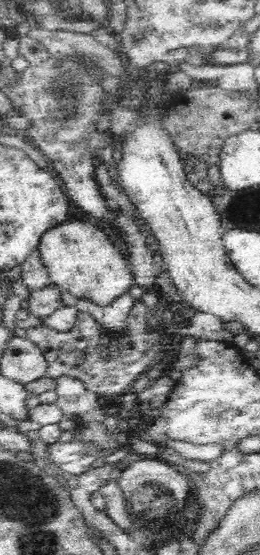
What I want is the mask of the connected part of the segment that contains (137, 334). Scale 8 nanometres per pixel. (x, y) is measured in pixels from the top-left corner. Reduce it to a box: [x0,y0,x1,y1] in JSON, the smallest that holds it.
[25,300,161,399]

